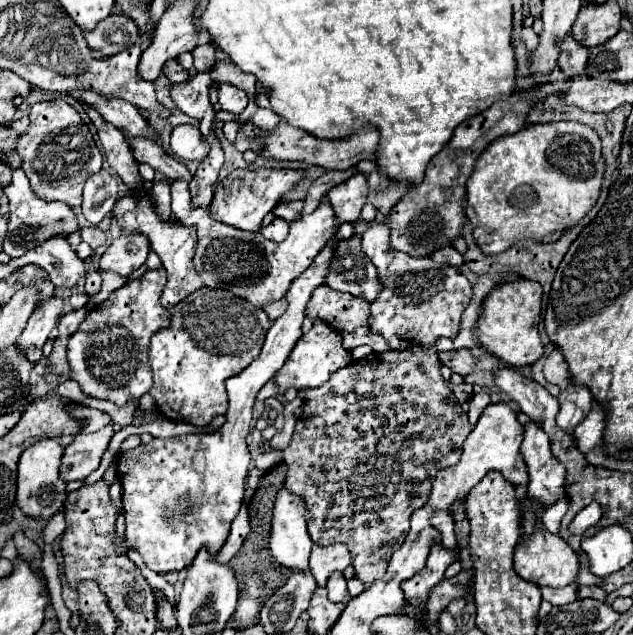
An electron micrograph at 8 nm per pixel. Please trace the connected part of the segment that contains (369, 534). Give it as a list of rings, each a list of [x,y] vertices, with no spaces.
[[[414,349],[414,351],[384,351],[384,353],[370,353],[368,357],[360,359],[360,361],[352,361],[348,367],[342,367],[340,371],[336,371],[326,383],[322,383],[320,387],[312,389],[312,391],[298,391],[298,395],[304,399],[304,407],[302,413],[296,421],[296,429],[292,435],[290,445],[284,449],[284,463],[288,467],[288,477],[286,477],[286,487],[288,491],[292,491],[294,495],[300,495],[304,499],[304,503],[308,503],[308,533],[310,539],[318,545],[328,545],[334,541],[342,541],[348,545],[350,553],[352,553],[352,565],[356,569],[356,577],[364,583],[370,585],[378,579],[384,577],[386,567],[390,557],[394,555],[394,551],[400,549],[400,543],[404,543],[408,531],[410,531],[410,515],[424,507],[424,503],[428,501],[434,477],[440,469],[456,465],[460,461],[460,451],[462,451],[462,443],[470,433],[470,423],[468,423],[468,415],[466,411],[460,407],[460,403],[456,401],[456,397],[452,395],[452,391],[448,389],[448,385],[444,383],[442,375],[440,375],[440,359],[436,349]]]

